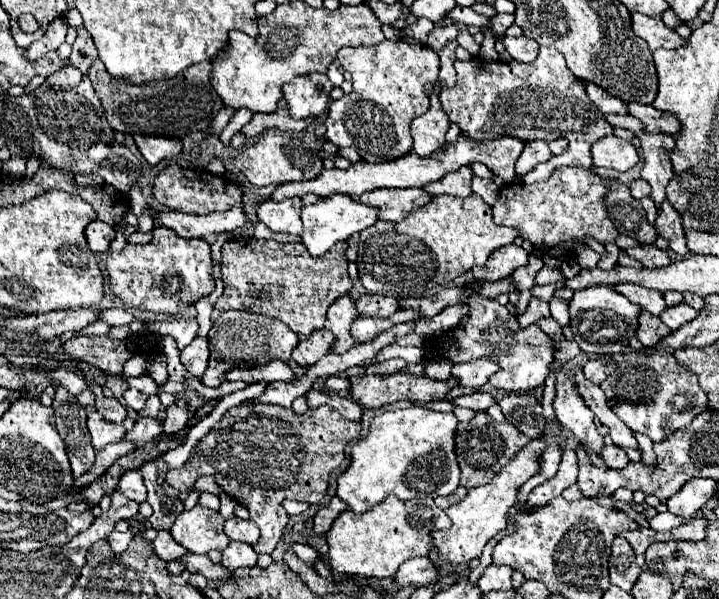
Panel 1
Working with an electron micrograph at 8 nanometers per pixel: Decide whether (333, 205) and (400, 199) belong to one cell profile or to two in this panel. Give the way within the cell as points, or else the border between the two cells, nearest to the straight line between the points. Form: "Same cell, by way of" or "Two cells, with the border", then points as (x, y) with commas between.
Two cells, with the border (350, 195), (350, 198), (352, 198), (353, 201), (364, 203), (365, 205), (373, 206), (375, 209), (377, 209), (377, 221)

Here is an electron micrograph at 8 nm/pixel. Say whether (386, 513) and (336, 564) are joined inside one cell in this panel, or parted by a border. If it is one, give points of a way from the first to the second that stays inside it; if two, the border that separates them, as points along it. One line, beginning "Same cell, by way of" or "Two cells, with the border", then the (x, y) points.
Same cell, by way of (384, 519)

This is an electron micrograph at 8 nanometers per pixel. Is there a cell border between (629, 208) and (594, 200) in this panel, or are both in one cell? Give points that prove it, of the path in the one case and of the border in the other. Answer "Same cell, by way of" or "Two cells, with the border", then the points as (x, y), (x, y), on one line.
Two cells, with the border (606, 180), (608, 187), (608, 193), (605, 197), (606, 208), (608, 216), (619, 234)

